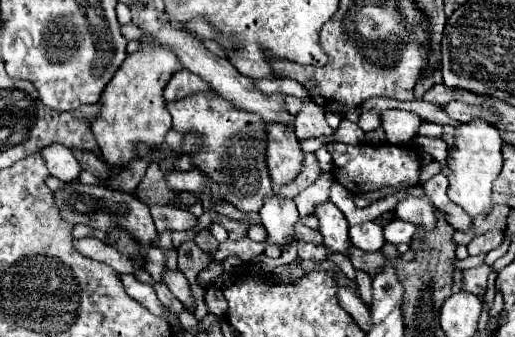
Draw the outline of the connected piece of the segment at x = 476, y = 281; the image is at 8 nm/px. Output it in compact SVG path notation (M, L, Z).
M479 265L473 269L465 269L463 271L463 291L483 297L489 285L489 273L491 273L491 265Z

